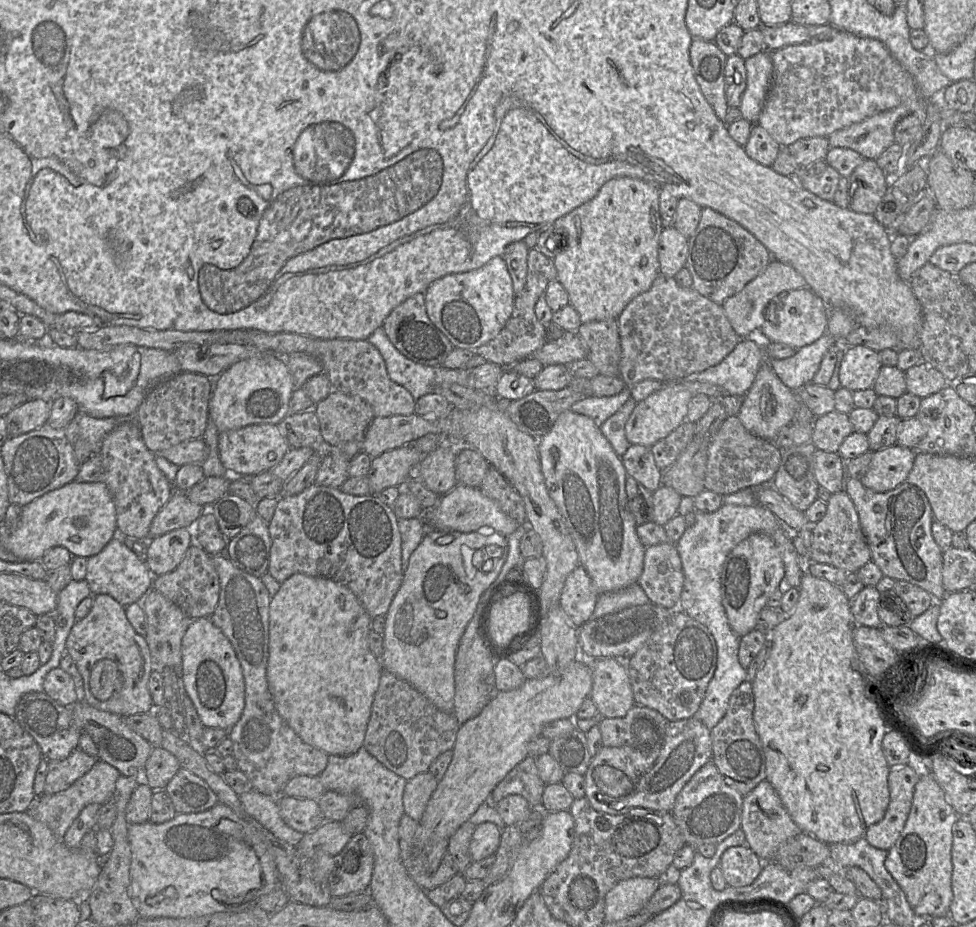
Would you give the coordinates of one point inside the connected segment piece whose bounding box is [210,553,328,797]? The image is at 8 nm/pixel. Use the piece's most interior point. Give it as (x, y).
(269, 752)

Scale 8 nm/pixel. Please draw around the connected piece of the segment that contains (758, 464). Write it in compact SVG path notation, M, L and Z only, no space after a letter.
M729 416L709 445L704 488L719 495L726 495L745 488L771 484L780 461L781 450L773 442L747 431L737 416Z

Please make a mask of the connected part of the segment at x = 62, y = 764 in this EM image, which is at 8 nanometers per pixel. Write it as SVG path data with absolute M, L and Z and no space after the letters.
M79 748L63 760L48 761L44 794L52 795L68 789L77 779L85 775L96 761L97 758Z

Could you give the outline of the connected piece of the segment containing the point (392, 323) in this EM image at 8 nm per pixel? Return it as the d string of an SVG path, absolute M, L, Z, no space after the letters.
M416 293L396 306L382 325L385 334L395 348L408 359L427 366L442 366L443 361L454 349L447 337L438 330L426 313L424 293Z

